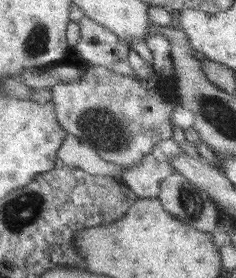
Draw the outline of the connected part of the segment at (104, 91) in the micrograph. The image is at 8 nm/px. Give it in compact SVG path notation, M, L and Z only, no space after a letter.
M88 65L84 71L79 71L79 77L74 82L62 82L50 88L54 113L58 124L66 134L72 135L90 149L96 151L96 155L106 163L118 166L134 165L152 151L154 143L158 140L168 139L172 136L171 121L172 109L177 103L168 93L154 93L147 91L139 81L128 75L120 75L99 67L99 65Z

